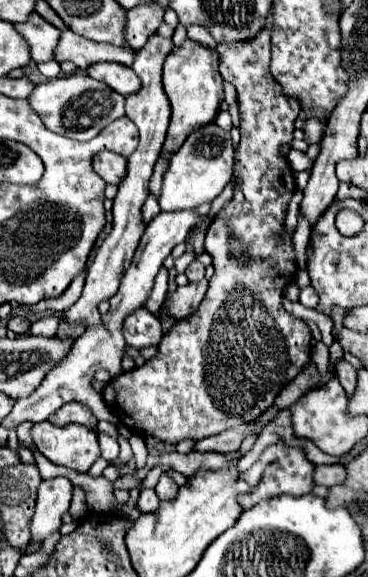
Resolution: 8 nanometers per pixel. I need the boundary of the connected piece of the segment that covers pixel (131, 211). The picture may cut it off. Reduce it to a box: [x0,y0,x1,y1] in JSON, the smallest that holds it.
[63,34,173,328]

